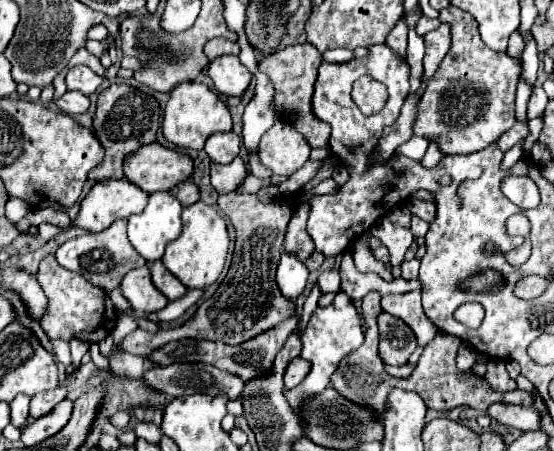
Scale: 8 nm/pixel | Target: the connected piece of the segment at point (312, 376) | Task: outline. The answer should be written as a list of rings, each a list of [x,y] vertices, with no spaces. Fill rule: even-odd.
[[[338,292],[330,306],[314,310],[306,330],[300,334],[300,340],[302,340],[300,358],[310,362],[310,372],[304,378],[302,384],[298,384],[292,390],[286,390],[286,400],[288,400],[288,404],[292,406],[292,410],[294,410],[294,414],[298,418],[300,418],[300,412],[302,412],[302,404],[308,398],[312,398],[312,396],[316,396],[316,394],[320,394],[320,392],[324,392],[328,388],[330,376],[336,372],[340,360],[346,358],[352,350],[360,348],[360,344],[364,342],[360,312],[344,292]]]

